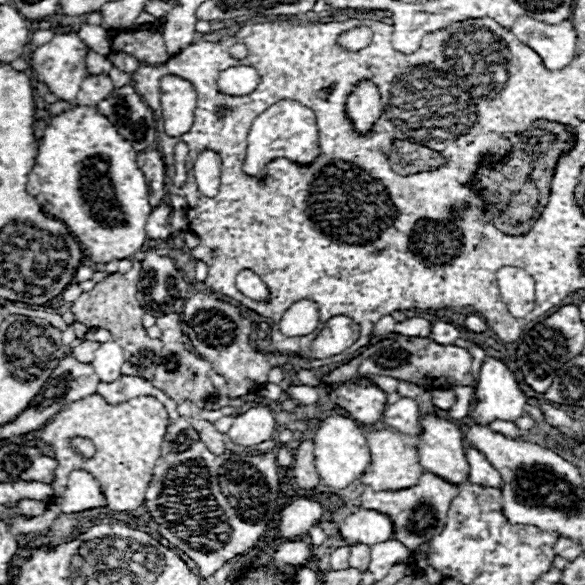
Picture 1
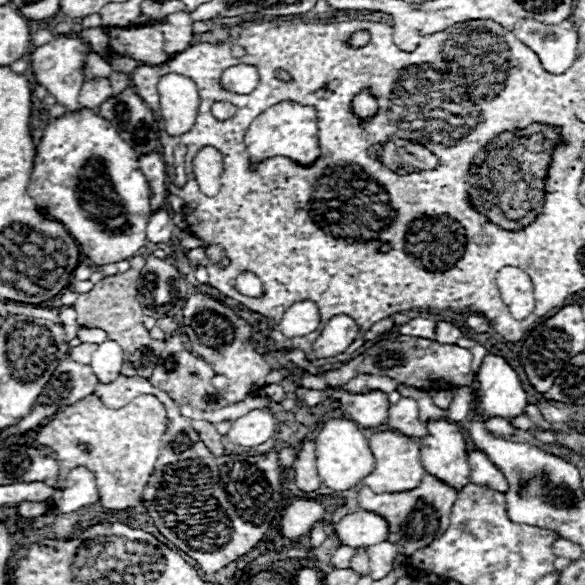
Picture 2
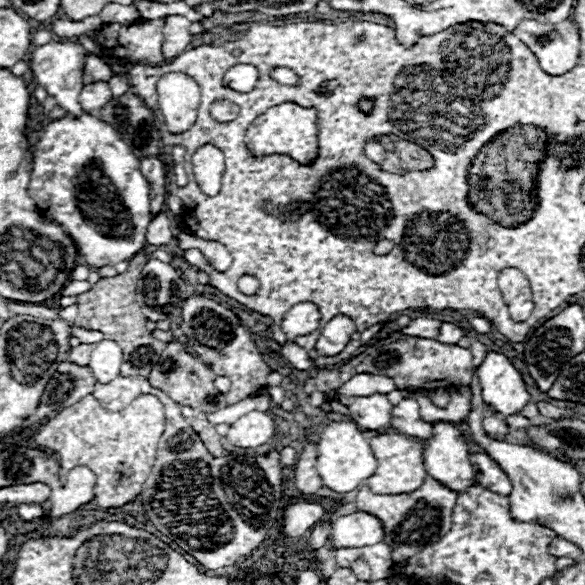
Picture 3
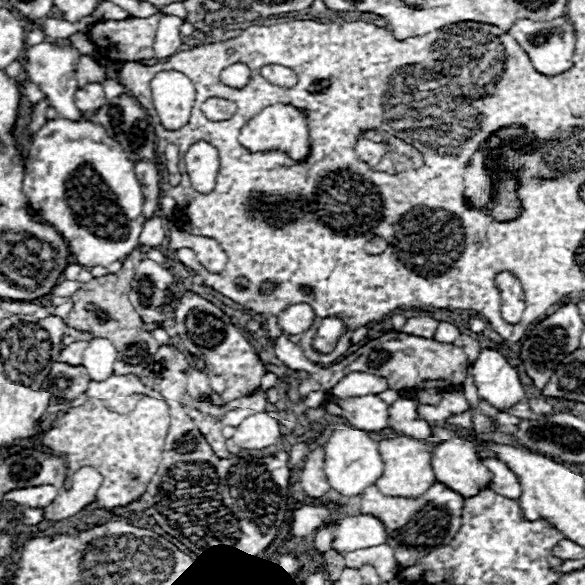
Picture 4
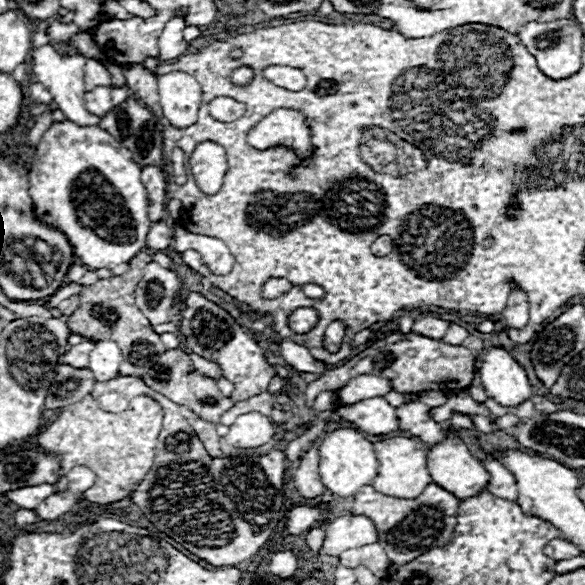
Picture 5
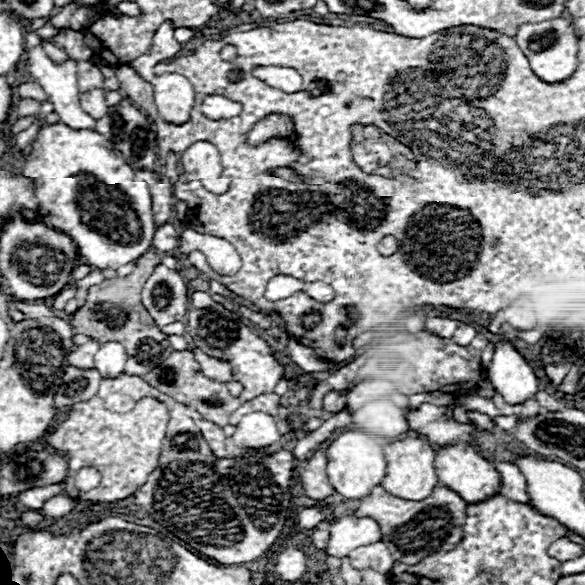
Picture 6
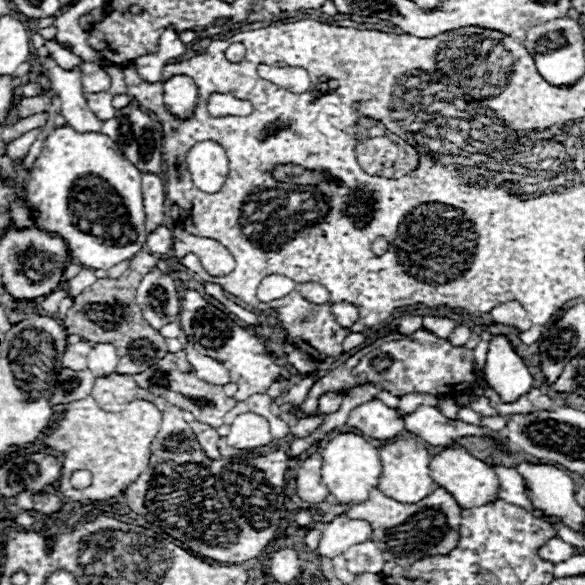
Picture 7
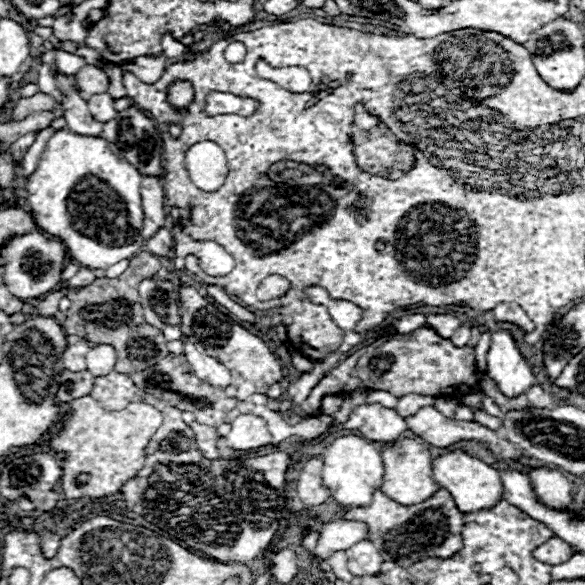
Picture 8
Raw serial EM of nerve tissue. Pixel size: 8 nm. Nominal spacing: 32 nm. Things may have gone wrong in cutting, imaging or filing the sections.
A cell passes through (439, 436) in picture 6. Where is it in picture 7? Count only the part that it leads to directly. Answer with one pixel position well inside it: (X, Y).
(434, 428)

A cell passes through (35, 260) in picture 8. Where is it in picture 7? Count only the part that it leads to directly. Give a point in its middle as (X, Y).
(31, 262)

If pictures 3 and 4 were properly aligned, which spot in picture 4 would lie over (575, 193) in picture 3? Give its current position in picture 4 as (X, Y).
(569, 192)

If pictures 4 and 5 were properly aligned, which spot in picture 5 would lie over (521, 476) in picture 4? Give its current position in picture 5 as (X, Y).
(515, 475)

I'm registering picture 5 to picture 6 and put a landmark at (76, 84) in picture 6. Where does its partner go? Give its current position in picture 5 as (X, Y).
(83, 84)

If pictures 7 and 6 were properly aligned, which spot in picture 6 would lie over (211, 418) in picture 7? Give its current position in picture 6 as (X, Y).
(218, 418)

